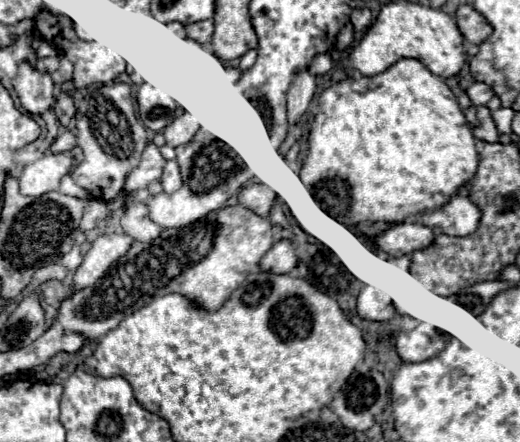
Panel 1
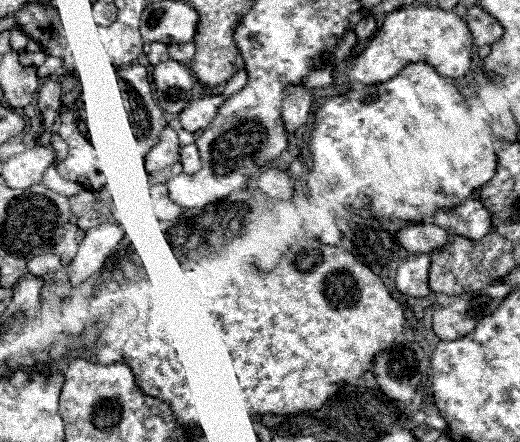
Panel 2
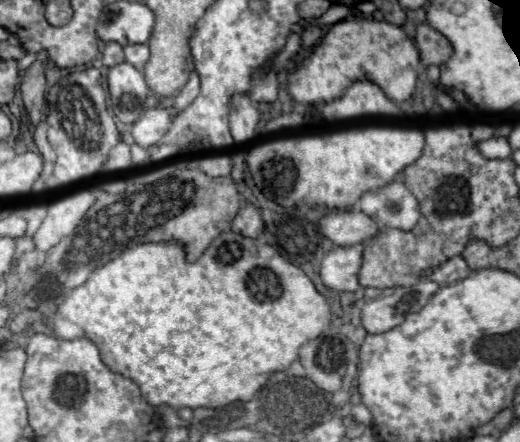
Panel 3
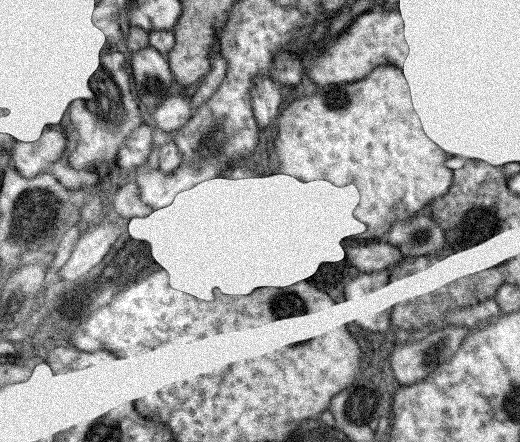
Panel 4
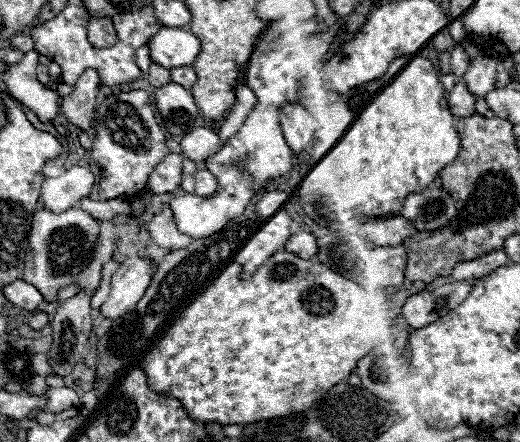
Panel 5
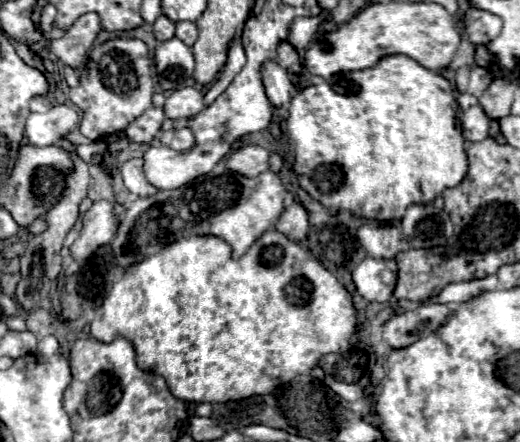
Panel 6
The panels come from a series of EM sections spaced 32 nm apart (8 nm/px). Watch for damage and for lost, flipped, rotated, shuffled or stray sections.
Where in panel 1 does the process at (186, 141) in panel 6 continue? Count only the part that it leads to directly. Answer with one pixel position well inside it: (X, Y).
(171, 180)

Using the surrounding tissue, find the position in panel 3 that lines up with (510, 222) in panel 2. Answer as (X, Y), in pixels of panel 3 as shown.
(440, 212)

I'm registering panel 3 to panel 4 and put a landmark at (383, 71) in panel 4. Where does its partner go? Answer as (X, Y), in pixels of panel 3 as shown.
(359, 87)

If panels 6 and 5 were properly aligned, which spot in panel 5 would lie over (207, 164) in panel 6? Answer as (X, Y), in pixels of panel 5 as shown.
(235, 208)

